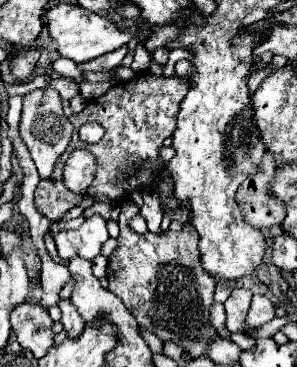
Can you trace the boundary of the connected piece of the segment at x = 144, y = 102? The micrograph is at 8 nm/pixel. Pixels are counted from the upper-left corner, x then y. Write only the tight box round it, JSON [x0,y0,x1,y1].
[67,72,191,202]

